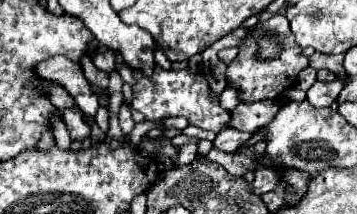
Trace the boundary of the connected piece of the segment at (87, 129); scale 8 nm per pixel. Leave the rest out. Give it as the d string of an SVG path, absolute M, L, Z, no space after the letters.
M63 110L61 118L69 130L71 142L83 142L85 138L89 138L91 134L91 126L83 120L83 114L75 112L75 110Z

